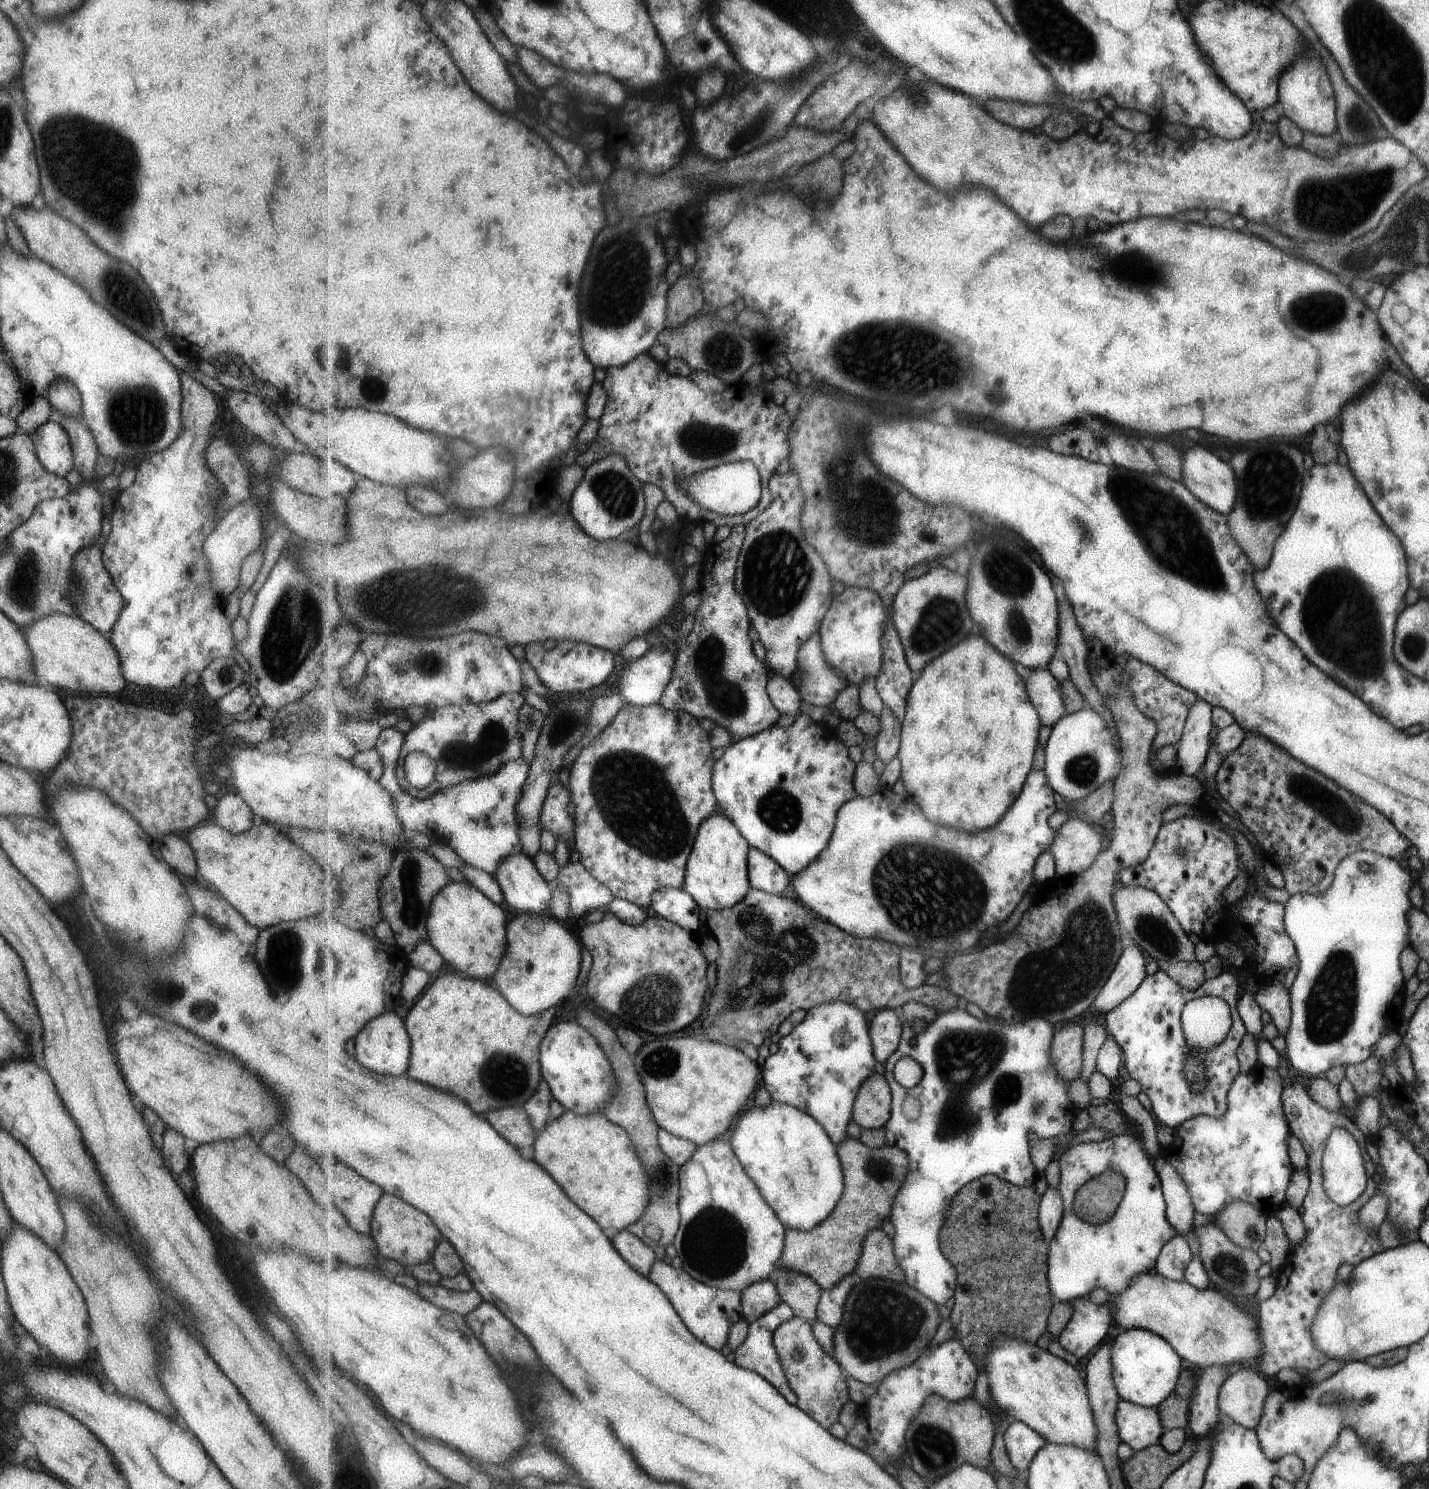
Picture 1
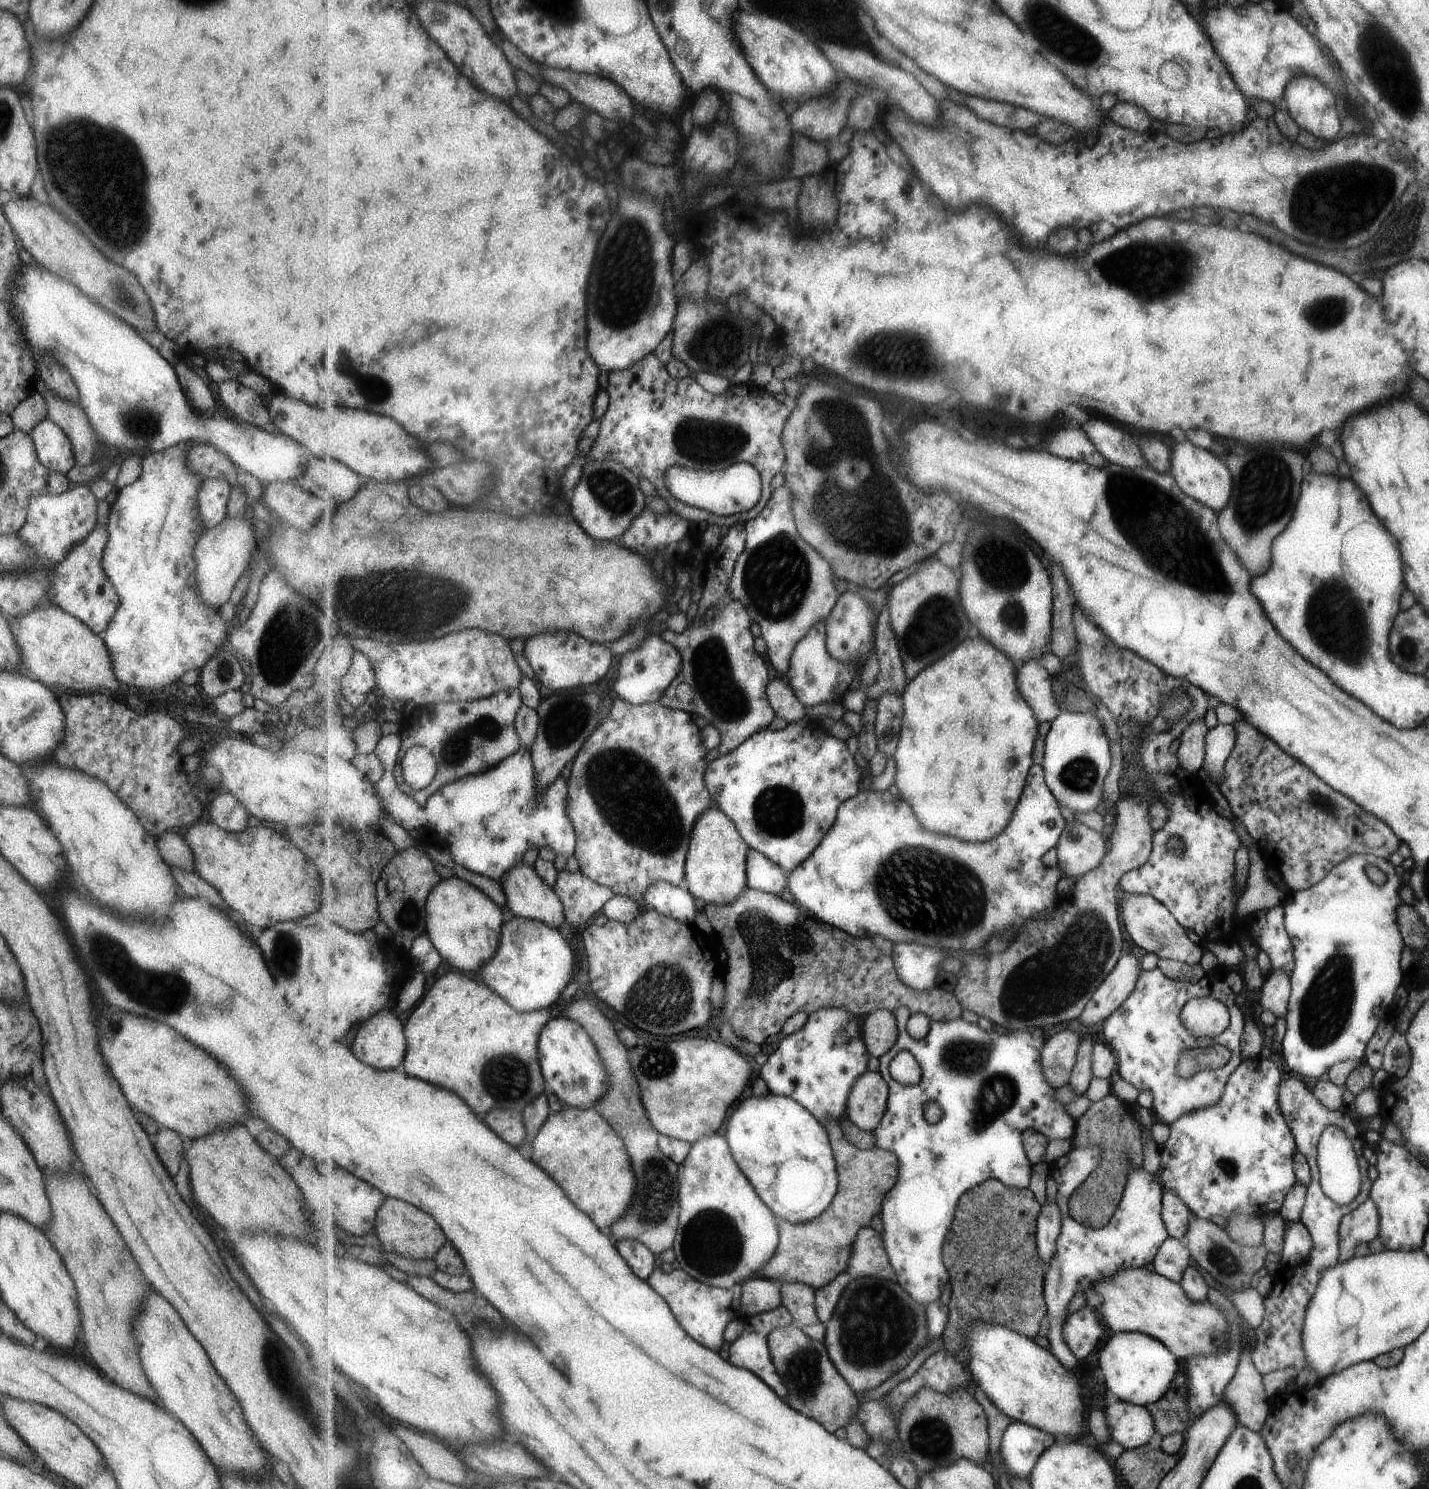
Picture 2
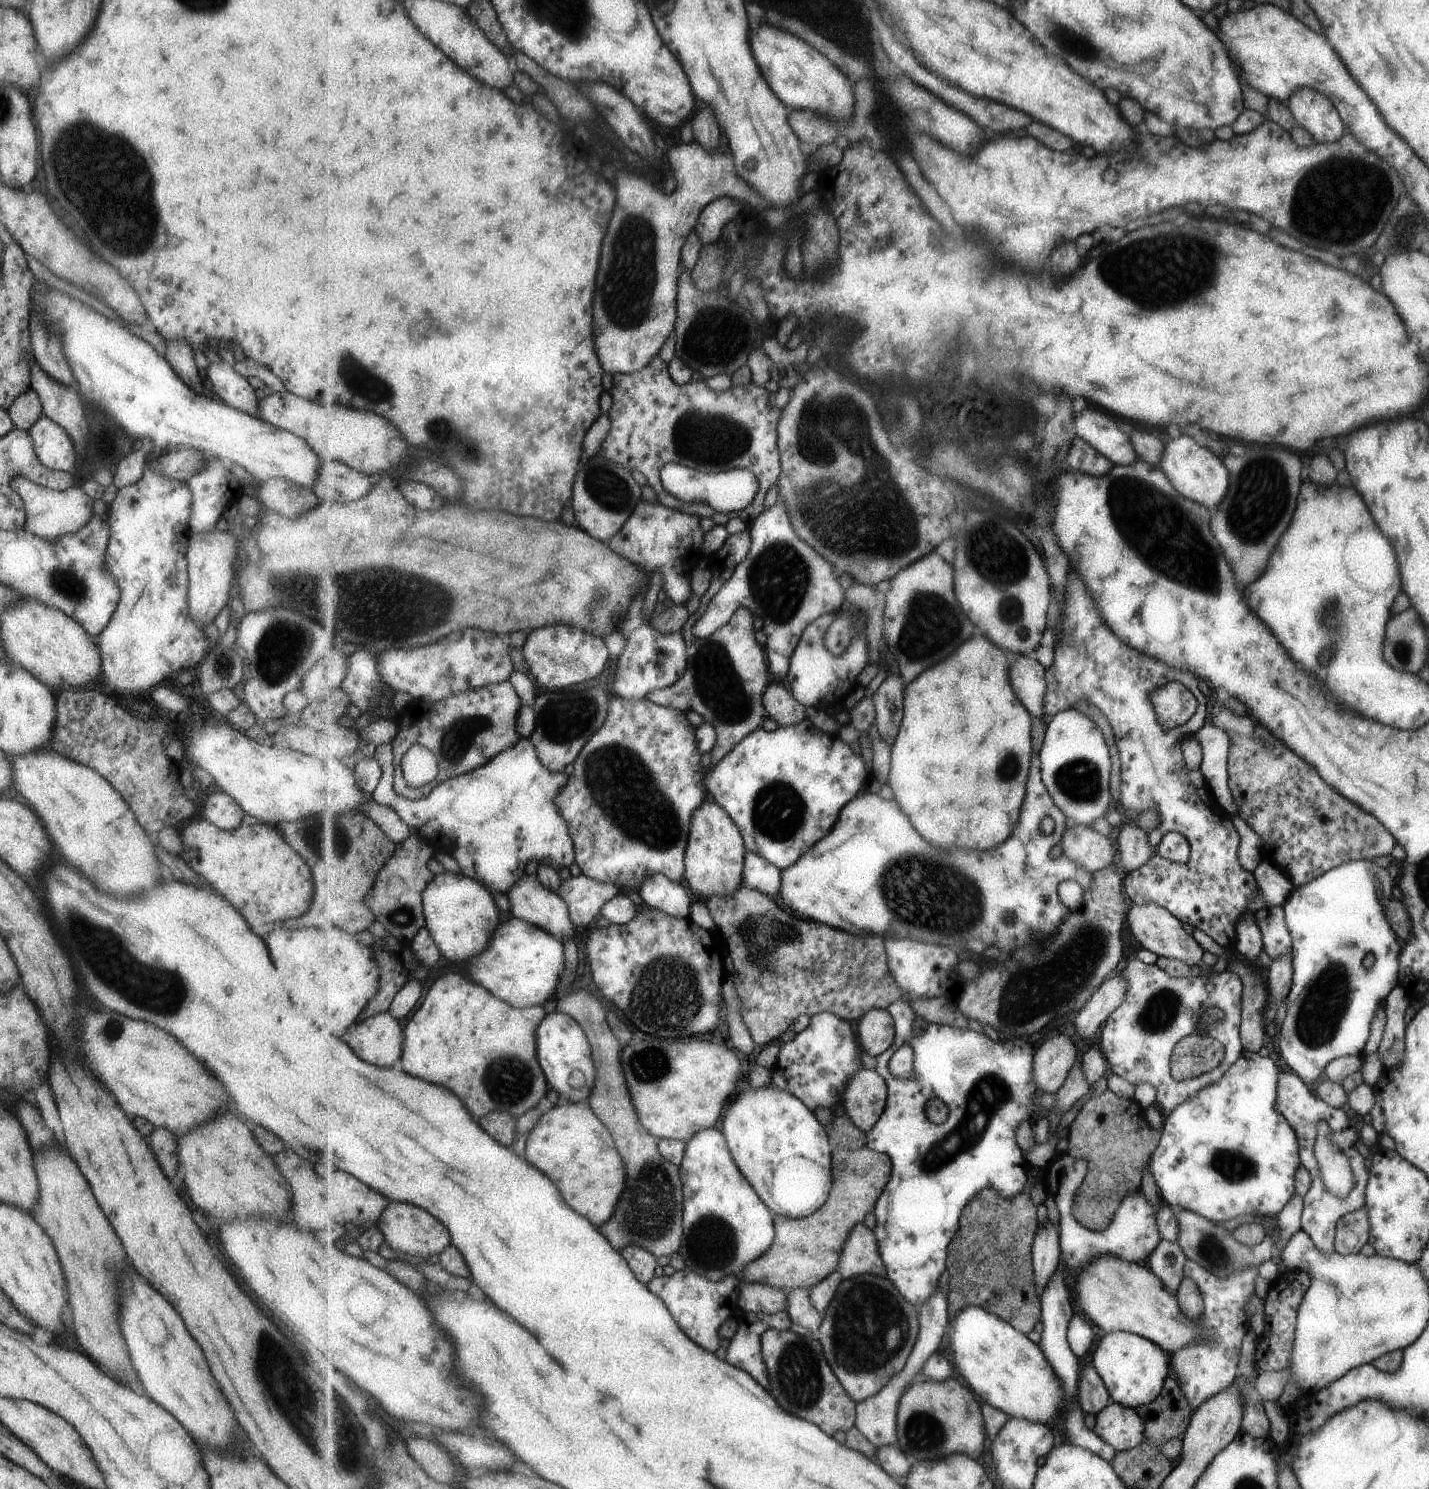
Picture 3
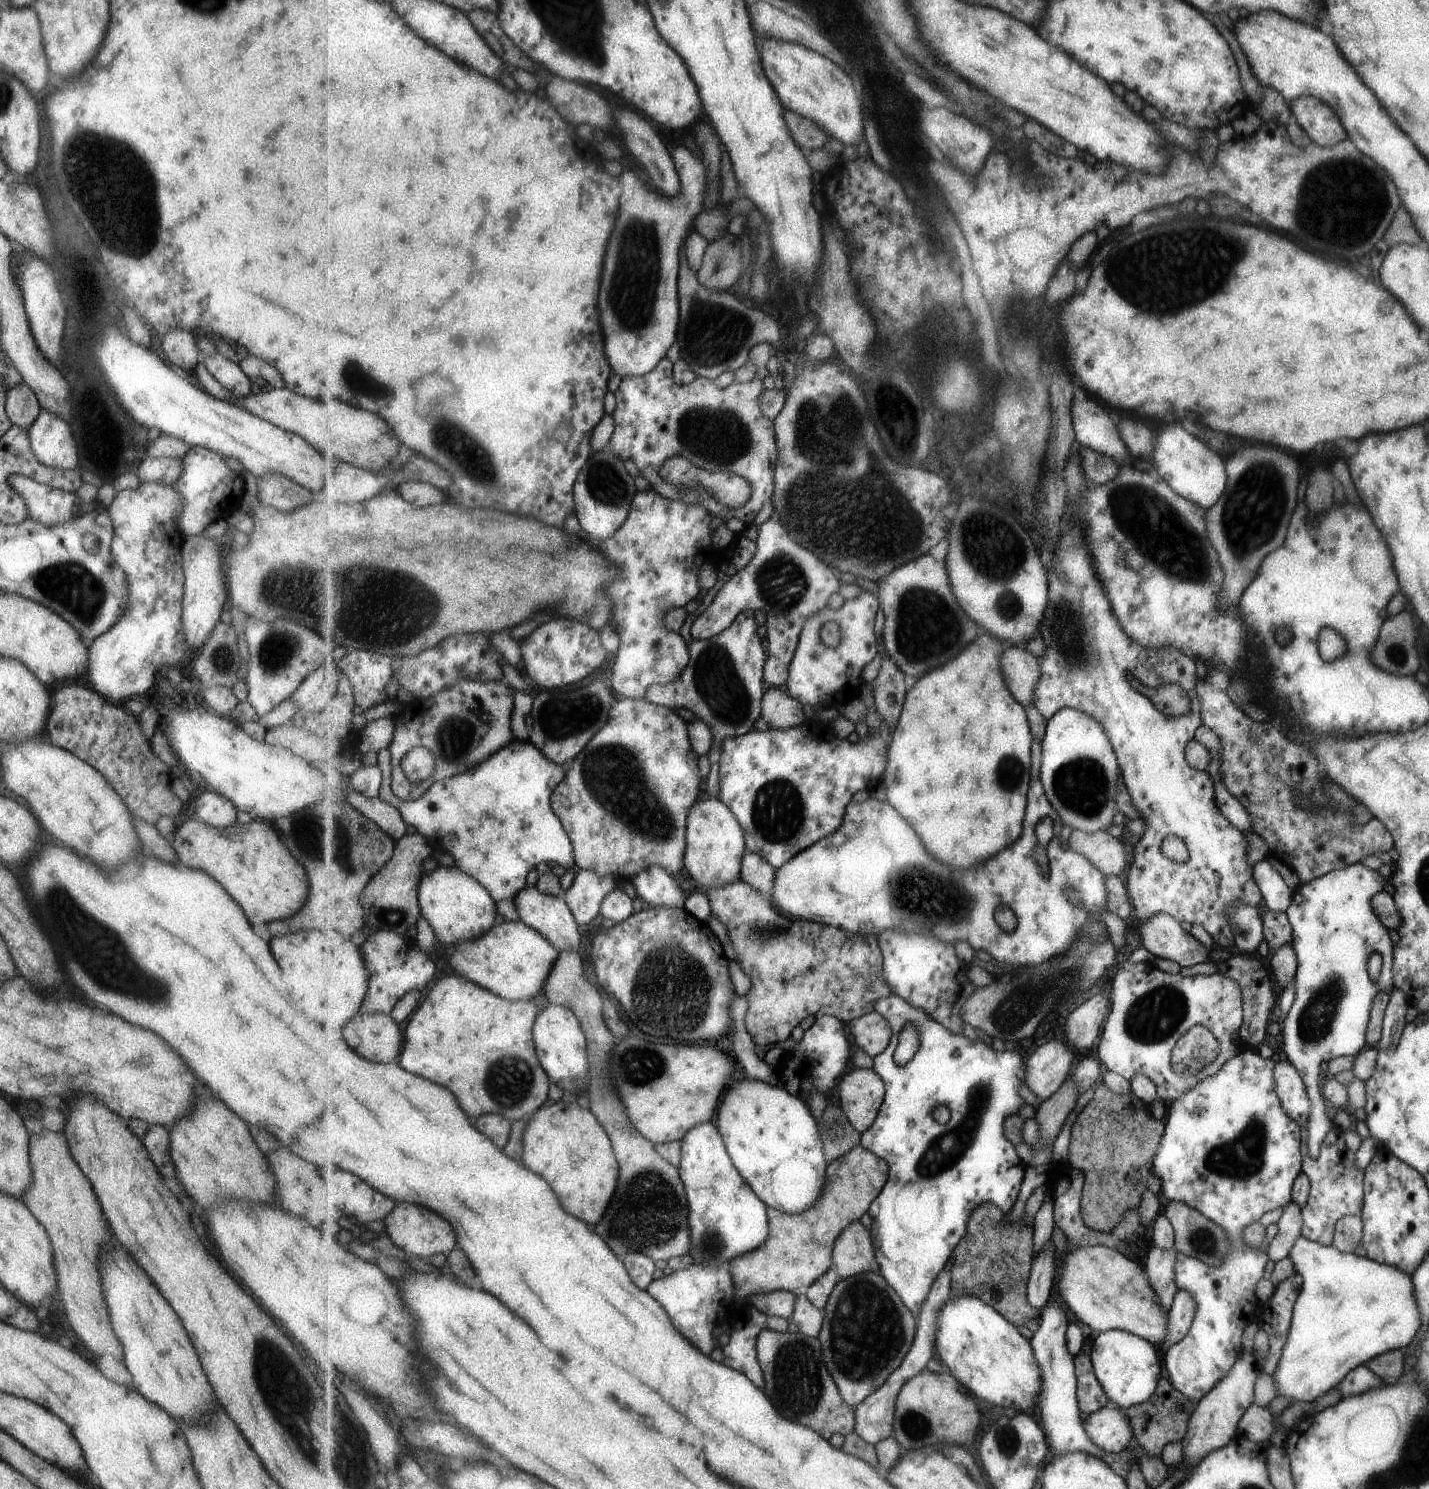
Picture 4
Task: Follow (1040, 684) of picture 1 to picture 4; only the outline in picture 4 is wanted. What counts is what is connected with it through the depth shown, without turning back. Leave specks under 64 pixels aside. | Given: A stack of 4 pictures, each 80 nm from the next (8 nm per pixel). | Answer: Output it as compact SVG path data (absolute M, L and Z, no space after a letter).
M1008 646L1002 658L1002 673L1010 691L1024 707L1033 707L1036 702L1036 688L1042 677L1040 660L1026 648Z

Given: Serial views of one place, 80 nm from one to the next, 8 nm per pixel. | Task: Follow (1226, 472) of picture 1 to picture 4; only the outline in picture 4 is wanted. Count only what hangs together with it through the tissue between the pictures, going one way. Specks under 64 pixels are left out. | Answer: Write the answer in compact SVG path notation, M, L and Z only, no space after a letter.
M1179 424L1165 428L1161 434L1157 434L1154 441L1154 449L1150 455L1151 466L1155 466L1171 490L1205 510L1213 506L1226 488L1223 460L1215 452L1211 452L1205 444L1201 444L1195 436L1187 434Z

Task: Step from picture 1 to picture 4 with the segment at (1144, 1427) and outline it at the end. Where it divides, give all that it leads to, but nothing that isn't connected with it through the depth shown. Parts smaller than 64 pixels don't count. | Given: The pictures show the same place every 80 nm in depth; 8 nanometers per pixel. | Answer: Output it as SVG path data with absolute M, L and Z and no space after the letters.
M1102 1408L1085 1416L1084 1425L1090 1437L1106 1452L1121 1452L1135 1438L1125 1414L1115 1408Z

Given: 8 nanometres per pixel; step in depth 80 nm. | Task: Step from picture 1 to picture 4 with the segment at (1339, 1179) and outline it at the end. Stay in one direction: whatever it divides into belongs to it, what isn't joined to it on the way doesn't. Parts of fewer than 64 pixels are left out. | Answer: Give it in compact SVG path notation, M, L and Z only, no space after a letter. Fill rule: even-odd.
M1357 861L1342 869L1332 870L1321 877L1314 878L1313 881L1297 885L1292 891L1291 902L1284 910L1289 924L1293 930L1294 953L1297 955L1297 970L1294 972L1293 1002L1280 1024L1282 1034L1282 1050L1285 1058L1302 1074L1302 1079L1306 1087L1306 1093L1310 1097L1310 1112L1308 1122L1305 1126L1304 1146L1306 1154L1315 1160L1319 1154L1319 1146L1325 1134L1327 1134L1331 1122L1326 1118L1327 1103L1320 1093L1319 1072L1321 1072L1321 1062L1327 1062L1330 1058L1341 1055L1356 1055L1366 1048L1366 1029L1369 1022L1369 1014L1372 1008L1377 991L1391 992L1394 986L1391 970L1391 954L1393 954L1393 944L1389 940L1389 932L1385 926L1377 920L1371 898L1377 892L1383 891L1385 880L1375 869L1365 867L1363 863ZM1371 952L1381 954L1381 968L1375 968L1373 972L1379 972L1377 978L1367 976L1371 972L1369 968L1365 970L1367 956Z

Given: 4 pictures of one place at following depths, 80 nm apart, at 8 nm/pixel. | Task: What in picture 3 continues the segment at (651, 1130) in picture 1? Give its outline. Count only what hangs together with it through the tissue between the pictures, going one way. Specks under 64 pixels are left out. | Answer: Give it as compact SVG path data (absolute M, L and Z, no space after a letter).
M575 940L566 943L566 959L566 969L562 974L554 1003L557 1004L557 1010L572 1016L587 1033L598 1072L589 1104L614 1135L629 1174L627 1190L624 1190L619 1200L619 1210L615 1209L614 1216L599 1230L619 1251L625 1249L627 1245L634 1244L652 1252L657 1258L671 1257L680 1251L685 1236L682 1225L684 1184L680 1167L663 1156L658 1147L659 1138L651 1134L640 1119L630 1093L628 1078L623 1070L623 1046L607 1022L601 1000L597 1000L593 994L585 990L578 990L579 986L572 984L575 968L579 964L579 948Z

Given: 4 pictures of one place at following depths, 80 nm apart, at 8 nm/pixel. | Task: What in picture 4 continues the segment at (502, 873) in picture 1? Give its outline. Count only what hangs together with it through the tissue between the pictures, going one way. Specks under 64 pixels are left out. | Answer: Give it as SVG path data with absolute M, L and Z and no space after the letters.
M537 886L525 887L514 898L520 920L543 933L559 950L577 951L581 932L571 907L559 895L543 894Z

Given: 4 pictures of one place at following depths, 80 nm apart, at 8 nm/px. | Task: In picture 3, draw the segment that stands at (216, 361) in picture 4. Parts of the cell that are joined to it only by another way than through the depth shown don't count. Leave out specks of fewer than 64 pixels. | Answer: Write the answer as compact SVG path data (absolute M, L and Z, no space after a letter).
M222 361L209 364L204 371L220 401L253 418L261 419L257 396L245 377Z

